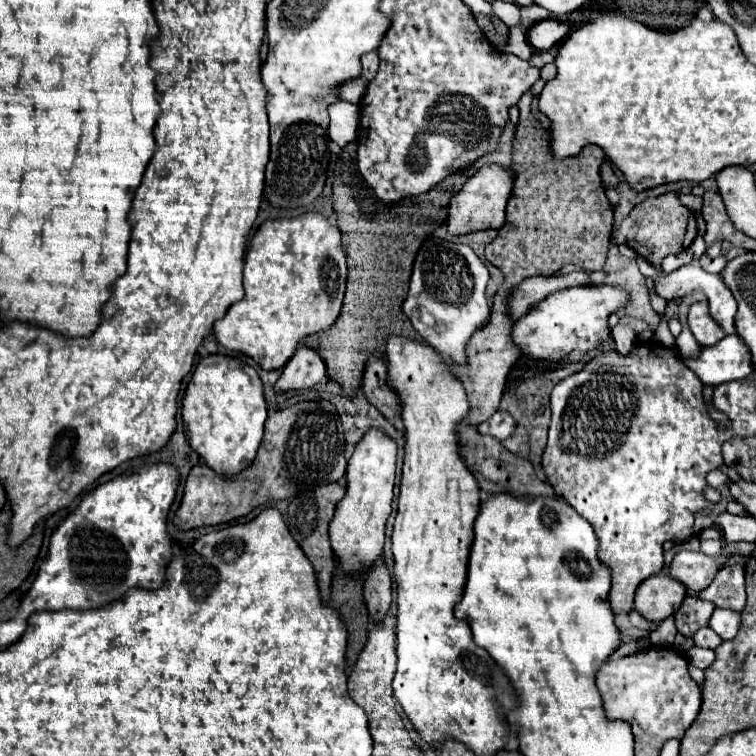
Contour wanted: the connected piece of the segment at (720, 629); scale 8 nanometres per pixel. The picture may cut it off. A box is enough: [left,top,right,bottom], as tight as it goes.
[709,609,741,639]

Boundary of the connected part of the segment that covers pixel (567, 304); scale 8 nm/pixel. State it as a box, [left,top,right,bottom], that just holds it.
[511,285,629,369]

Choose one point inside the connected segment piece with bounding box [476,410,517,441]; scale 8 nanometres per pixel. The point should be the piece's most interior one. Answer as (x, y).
(504, 424)

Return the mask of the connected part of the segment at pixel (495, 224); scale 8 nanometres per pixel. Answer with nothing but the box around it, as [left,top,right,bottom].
[447,165,513,235]

